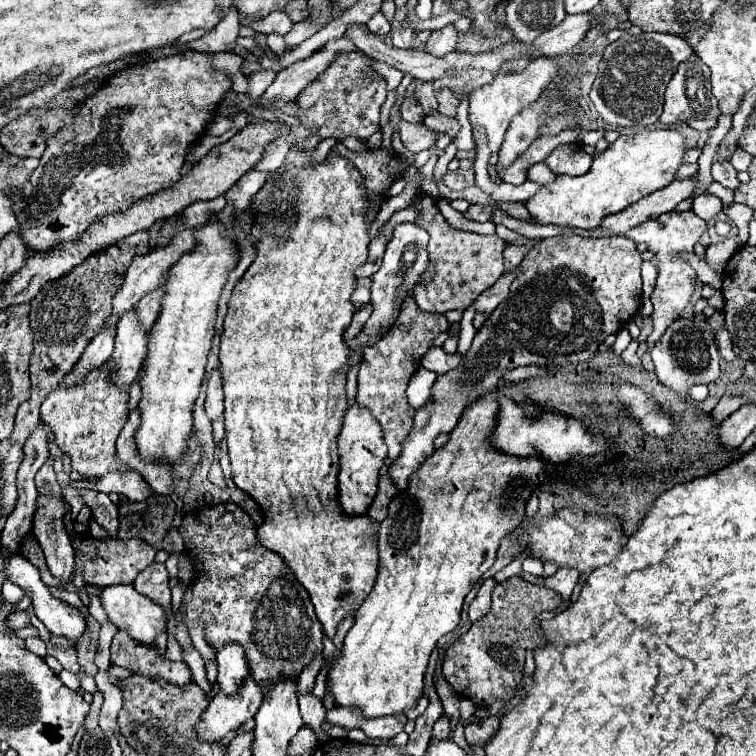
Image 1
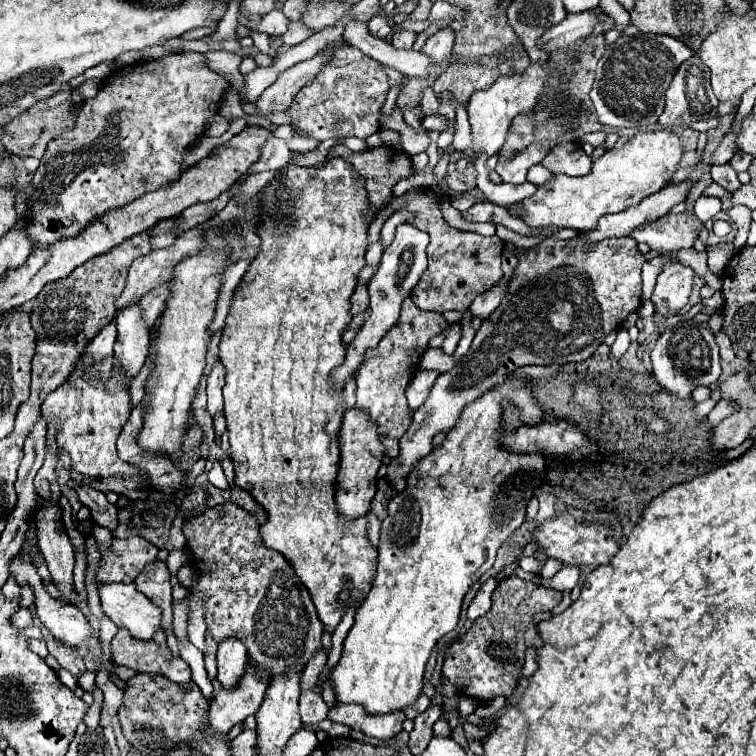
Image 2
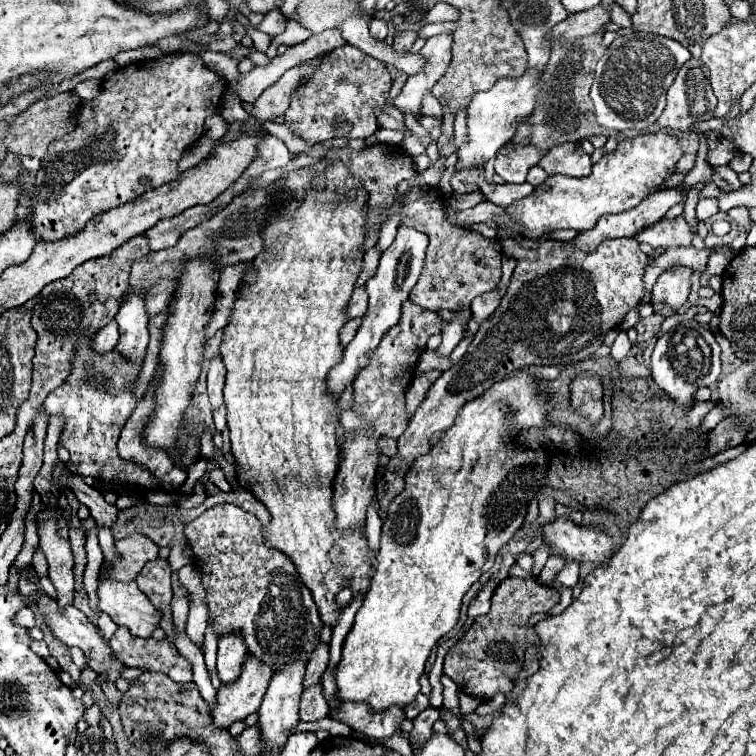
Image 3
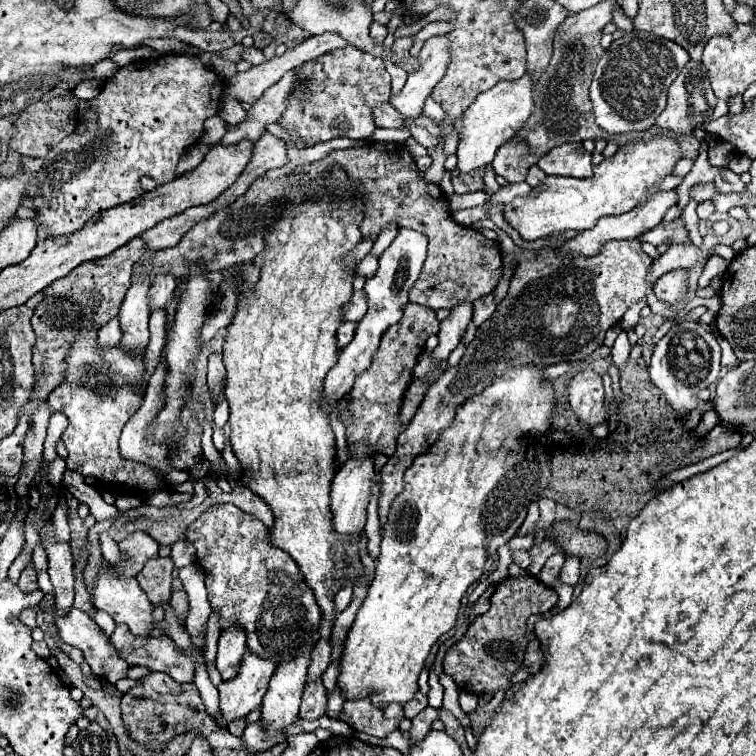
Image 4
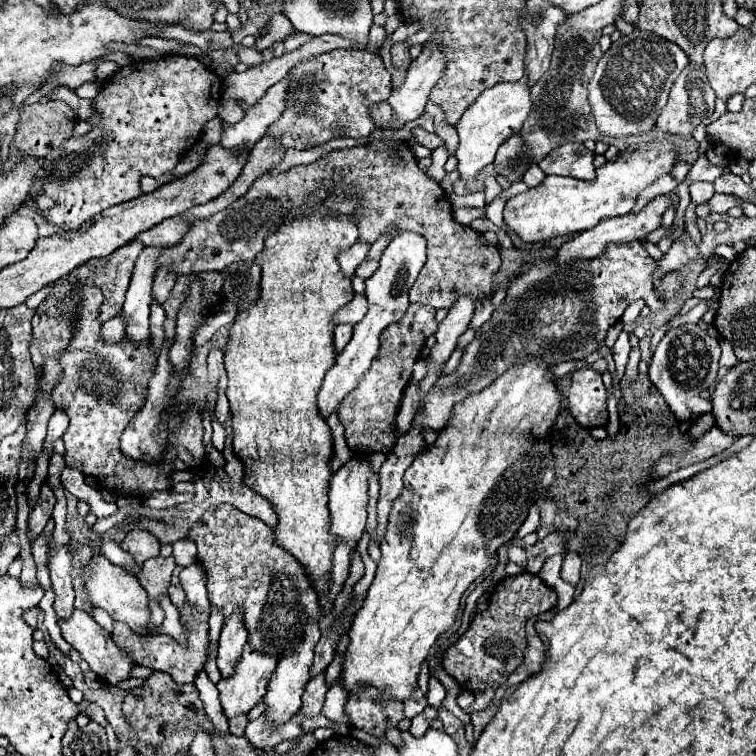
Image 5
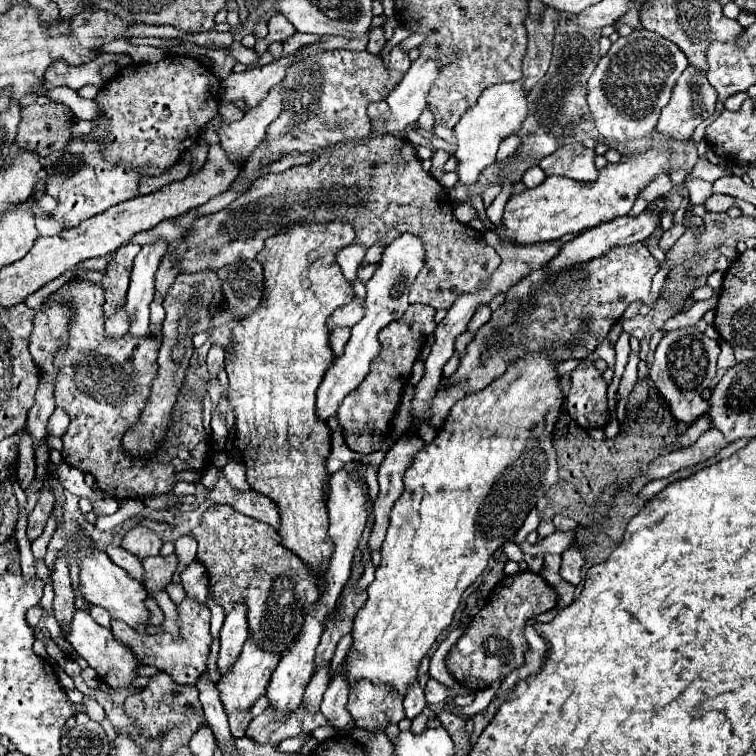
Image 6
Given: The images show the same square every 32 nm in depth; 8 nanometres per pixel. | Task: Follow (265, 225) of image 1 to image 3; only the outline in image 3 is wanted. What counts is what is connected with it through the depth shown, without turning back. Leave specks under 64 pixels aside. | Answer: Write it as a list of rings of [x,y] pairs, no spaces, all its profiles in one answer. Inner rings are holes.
[[[340,162],[330,164],[326,172],[292,170],[286,174],[284,184],[288,190],[280,192],[280,198],[274,200],[280,206],[272,210],[270,222],[262,232],[264,250],[252,260],[258,278],[240,292],[230,322],[224,328],[224,342],[220,346],[222,362],[228,370],[224,402],[228,408],[232,454],[238,464],[238,482],[264,502],[272,514],[272,522],[264,526],[268,546],[292,558],[302,582],[314,596],[322,620],[334,626],[340,614],[334,602],[336,594],[346,586],[366,592],[372,576],[368,560],[374,560],[366,546],[364,526],[356,528],[356,532],[336,532],[334,528],[330,502],[340,452],[335,434],[339,398],[326,392],[326,374],[342,356],[338,332],[348,320],[344,310],[360,274],[362,258],[358,250],[364,242],[366,192],[358,188],[360,182]]]

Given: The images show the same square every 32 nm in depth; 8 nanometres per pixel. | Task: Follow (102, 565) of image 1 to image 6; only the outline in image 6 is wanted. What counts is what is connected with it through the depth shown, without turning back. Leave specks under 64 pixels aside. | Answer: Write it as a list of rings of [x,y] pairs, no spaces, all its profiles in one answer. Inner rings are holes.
[[[134,526],[126,532],[122,548],[132,552],[134,556],[146,558],[146,556],[158,556],[162,548],[162,540],[146,526]]]

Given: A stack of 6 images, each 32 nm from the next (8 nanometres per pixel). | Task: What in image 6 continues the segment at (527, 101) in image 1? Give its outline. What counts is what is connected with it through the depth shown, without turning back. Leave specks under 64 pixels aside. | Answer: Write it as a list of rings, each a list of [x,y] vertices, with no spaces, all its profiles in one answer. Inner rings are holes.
[[[522,80],[510,82],[510,84],[496,84],[480,94],[476,106],[472,106],[454,128],[456,138],[458,138],[456,174],[462,184],[466,184],[466,186],[476,184],[480,172],[496,160],[500,142],[506,136],[516,134],[520,130],[520,124],[526,118],[526,114],[528,114],[528,102],[526,102],[526,92],[522,86]]]

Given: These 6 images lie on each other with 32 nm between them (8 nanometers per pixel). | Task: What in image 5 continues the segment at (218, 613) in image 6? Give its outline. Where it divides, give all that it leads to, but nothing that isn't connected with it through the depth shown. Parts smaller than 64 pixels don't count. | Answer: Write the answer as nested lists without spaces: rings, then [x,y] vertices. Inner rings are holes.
[[[210,606],[210,648],[208,648],[208,656],[212,656],[212,650],[214,650],[214,644],[218,642],[218,636],[220,636],[220,630],[222,630],[222,622],[224,622],[224,614],[220,608],[216,606]]]

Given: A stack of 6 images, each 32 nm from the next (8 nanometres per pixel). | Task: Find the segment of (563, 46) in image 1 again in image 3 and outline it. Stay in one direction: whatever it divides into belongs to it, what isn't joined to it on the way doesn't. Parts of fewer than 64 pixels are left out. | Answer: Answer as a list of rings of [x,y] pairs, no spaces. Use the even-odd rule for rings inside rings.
[[[598,4],[590,10],[568,14],[564,22],[560,22],[556,28],[552,28],[552,40],[566,40],[576,38],[576,36],[588,36],[600,30],[604,24],[610,22],[610,6],[608,4]]]

